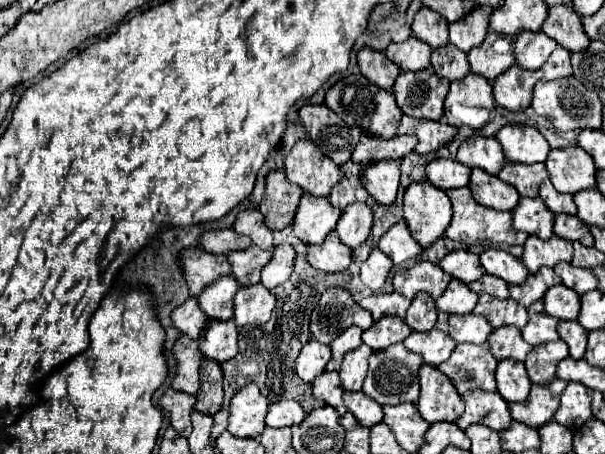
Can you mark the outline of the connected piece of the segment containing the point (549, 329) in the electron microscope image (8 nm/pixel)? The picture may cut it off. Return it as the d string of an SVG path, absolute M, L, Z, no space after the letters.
M535 301L529 309L529 323L521 329L523 339L529 345L539 345L545 341L557 341L557 319L553 319L551 315L545 313L543 309L543 301Z

